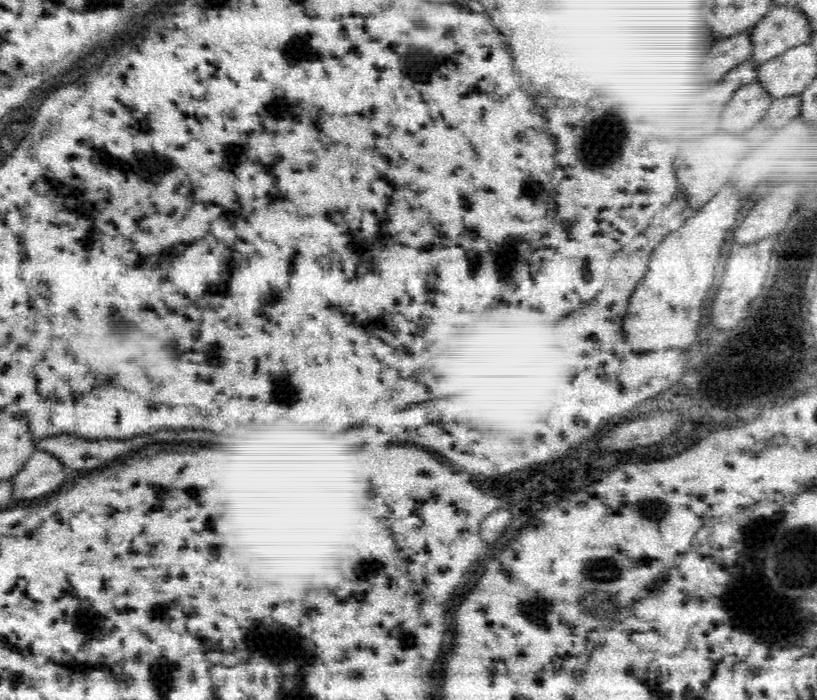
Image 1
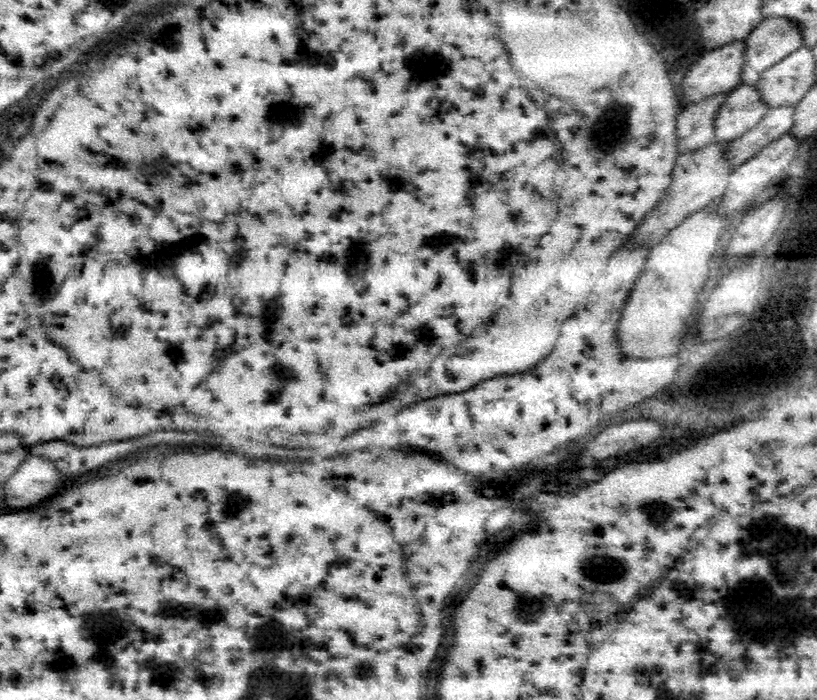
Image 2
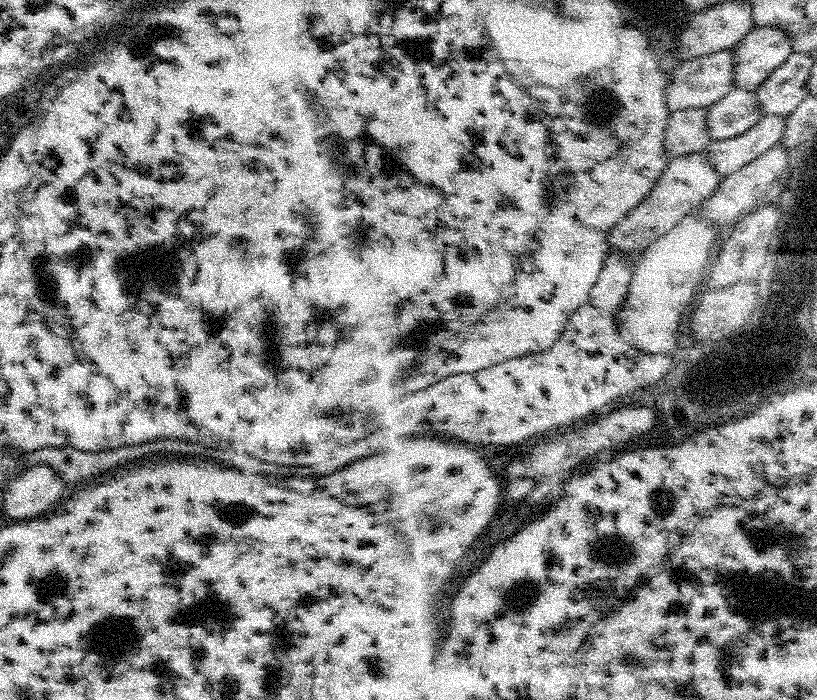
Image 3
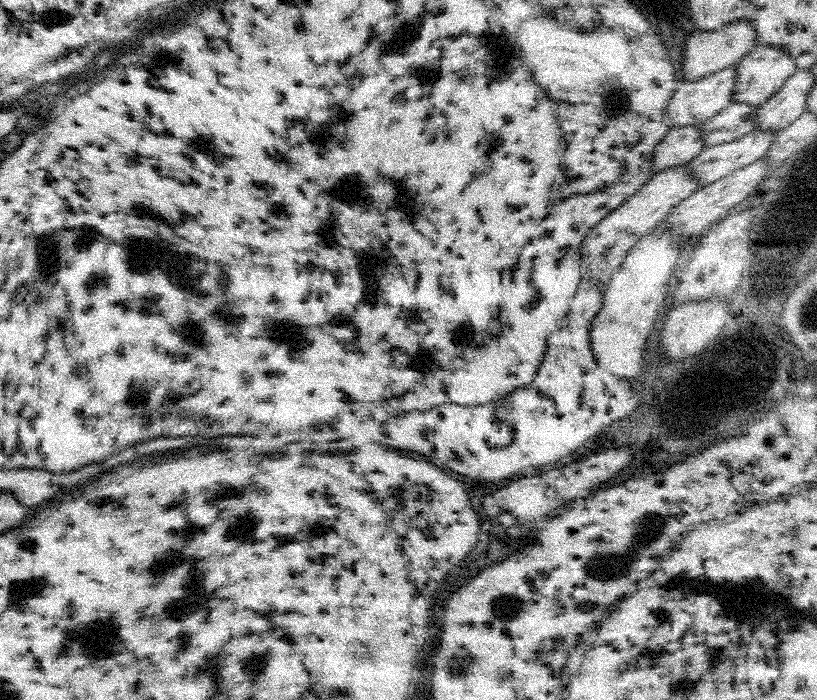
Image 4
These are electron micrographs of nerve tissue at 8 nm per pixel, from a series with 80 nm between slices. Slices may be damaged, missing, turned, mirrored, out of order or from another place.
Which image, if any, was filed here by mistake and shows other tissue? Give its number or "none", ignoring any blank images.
none

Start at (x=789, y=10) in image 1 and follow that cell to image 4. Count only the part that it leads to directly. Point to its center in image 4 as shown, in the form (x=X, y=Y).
(x=761, y=74)

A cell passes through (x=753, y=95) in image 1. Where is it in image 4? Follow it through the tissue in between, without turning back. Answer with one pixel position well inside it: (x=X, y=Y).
(x=737, y=121)

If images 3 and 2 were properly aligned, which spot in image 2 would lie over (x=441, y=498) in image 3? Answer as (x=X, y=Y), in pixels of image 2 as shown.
(x=432, y=516)

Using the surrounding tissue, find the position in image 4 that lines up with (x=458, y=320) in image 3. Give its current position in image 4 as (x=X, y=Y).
(x=454, y=345)

